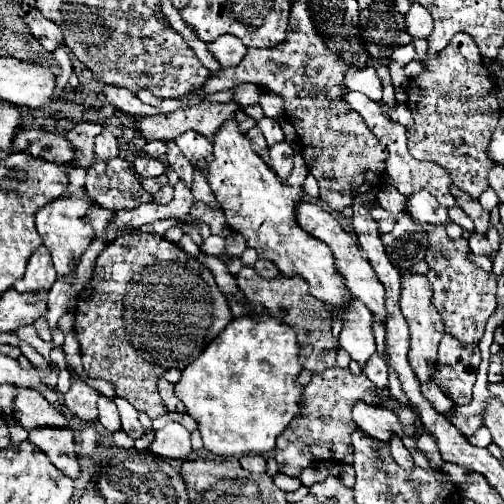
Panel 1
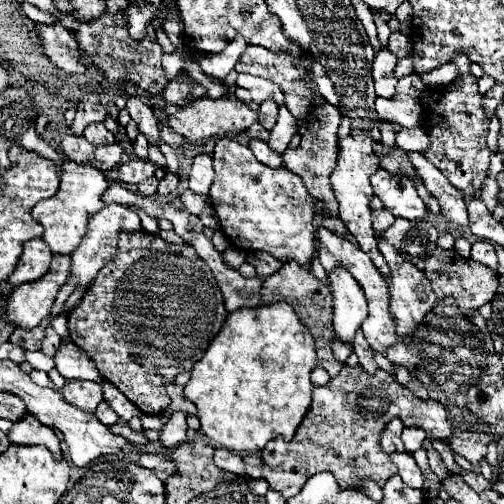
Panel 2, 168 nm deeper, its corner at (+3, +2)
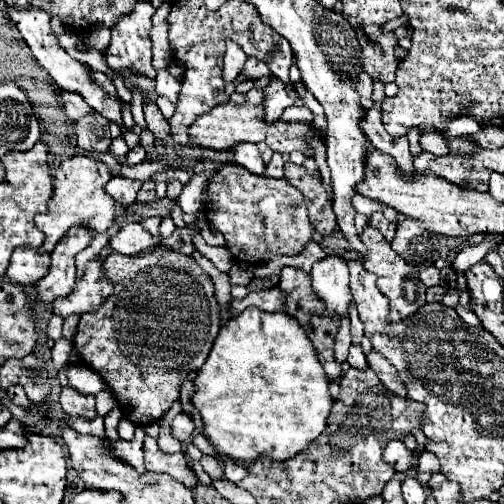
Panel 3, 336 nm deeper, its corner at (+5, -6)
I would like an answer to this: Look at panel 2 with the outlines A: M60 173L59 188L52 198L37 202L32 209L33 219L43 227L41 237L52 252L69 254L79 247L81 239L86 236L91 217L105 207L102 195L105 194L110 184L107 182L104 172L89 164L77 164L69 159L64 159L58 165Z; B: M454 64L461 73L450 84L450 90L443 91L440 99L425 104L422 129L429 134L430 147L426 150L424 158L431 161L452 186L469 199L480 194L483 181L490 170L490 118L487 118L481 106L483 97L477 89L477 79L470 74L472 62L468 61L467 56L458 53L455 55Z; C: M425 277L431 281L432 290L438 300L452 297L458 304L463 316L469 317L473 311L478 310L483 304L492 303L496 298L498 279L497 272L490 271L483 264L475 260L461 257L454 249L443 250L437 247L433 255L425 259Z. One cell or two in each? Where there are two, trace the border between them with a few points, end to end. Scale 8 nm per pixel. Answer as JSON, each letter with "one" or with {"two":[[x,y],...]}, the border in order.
{"A":"one","B":"one","C":"one"}

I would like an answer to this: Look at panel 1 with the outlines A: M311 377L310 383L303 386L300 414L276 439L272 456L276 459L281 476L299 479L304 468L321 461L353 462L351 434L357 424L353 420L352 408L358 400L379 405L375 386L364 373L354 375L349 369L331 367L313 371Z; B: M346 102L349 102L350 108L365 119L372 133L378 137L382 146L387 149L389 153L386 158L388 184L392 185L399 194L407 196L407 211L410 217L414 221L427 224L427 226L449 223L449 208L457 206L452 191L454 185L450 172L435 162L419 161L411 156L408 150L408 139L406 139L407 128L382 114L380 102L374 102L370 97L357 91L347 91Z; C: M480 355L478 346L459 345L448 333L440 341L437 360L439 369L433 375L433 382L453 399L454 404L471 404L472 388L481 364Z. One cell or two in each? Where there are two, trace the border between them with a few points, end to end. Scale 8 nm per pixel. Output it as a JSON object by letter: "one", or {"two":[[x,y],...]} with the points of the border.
{"A":"one","B":{"two":[[407,196],[420,190],[426,190],[448,208]]},"C":"one"}

